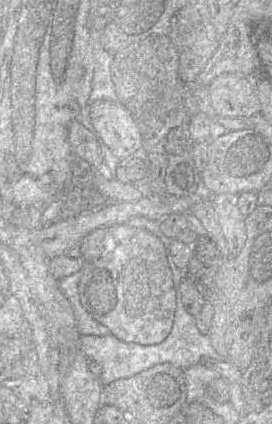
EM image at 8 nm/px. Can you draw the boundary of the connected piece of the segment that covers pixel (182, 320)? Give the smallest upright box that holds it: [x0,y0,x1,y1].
[79,291,224,386]

